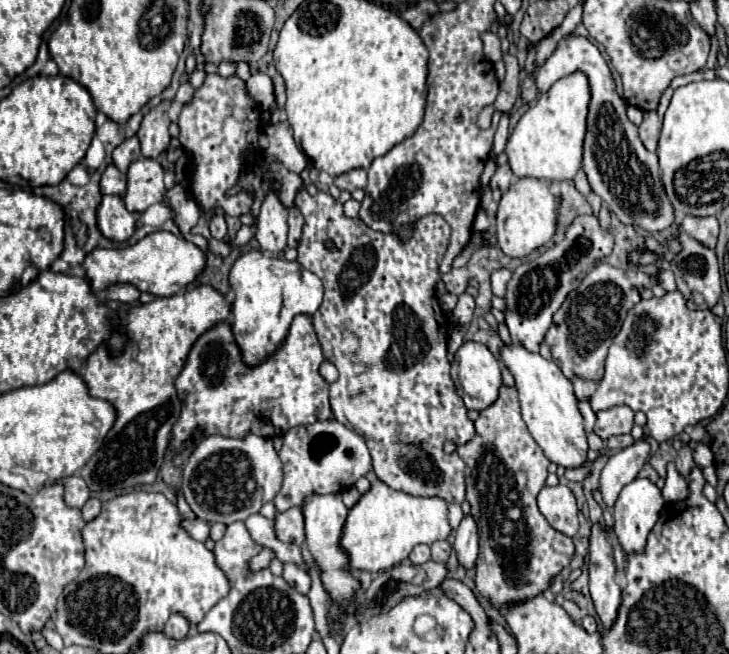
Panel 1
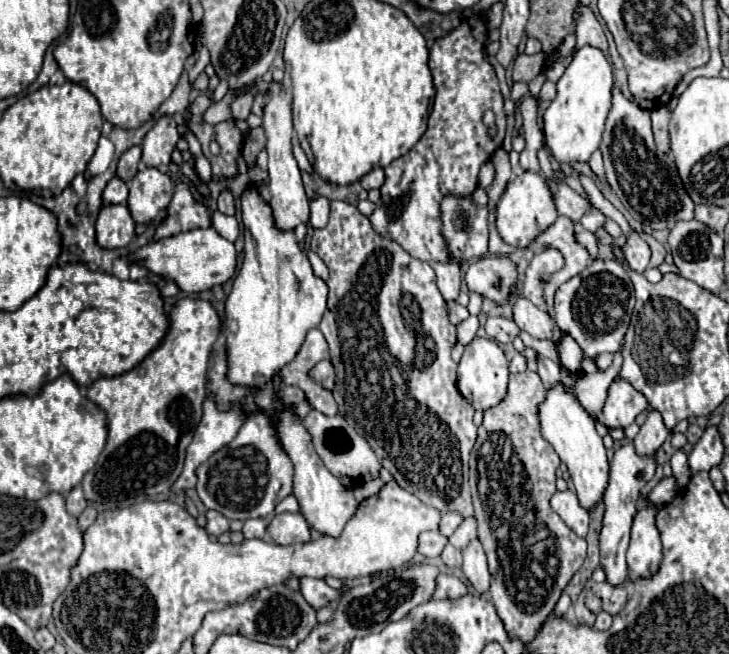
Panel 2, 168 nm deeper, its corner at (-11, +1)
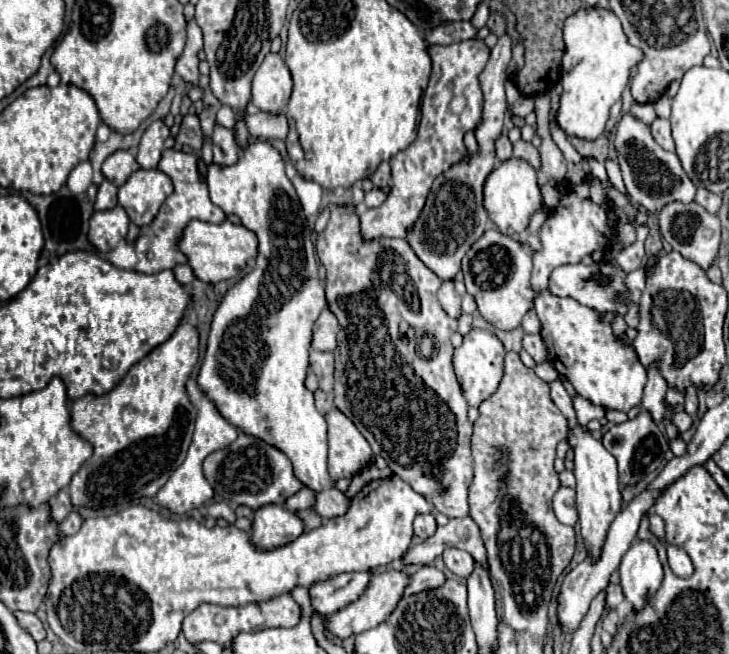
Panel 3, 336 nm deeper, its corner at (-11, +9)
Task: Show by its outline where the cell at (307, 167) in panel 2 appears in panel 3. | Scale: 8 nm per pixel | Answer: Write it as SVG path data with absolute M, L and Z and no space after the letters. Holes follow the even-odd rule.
M259 112L255 116L243 116L243 120L247 120L247 132L251 136L257 138L279 138L285 140L287 138L287 120L285 116L273 116L267 112Z

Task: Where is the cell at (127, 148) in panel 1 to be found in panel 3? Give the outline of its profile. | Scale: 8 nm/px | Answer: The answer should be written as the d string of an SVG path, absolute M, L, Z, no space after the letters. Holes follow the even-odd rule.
M117 150L103 162L103 176L113 184L121 186L139 168L131 150Z

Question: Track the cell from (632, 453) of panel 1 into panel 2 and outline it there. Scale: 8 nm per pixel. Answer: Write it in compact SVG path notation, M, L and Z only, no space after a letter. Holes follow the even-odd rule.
M649 408L647 420L645 420L645 424L641 426L639 434L635 436L633 444L635 444L635 448L637 448L637 452L639 452L641 456L651 456L651 454L655 454L657 448L667 440L667 436L669 436L669 430L665 428L661 414L659 414L657 410Z

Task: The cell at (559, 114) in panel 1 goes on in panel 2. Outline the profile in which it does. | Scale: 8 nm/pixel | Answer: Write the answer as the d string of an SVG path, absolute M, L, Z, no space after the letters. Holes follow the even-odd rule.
M583 46L573 54L571 64L557 82L557 96L545 112L545 144L557 162L587 162L601 144L605 118L611 110L611 90L615 74L605 50Z

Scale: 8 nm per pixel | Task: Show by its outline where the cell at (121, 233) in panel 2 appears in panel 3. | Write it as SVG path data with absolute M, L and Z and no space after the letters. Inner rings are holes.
M115 206L107 212L95 212L91 216L89 242L101 252L107 254L121 240L125 240L129 228L129 216L121 206Z

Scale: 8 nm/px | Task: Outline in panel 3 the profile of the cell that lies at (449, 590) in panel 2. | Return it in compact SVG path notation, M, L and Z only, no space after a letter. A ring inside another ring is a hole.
M427 564L427 566L421 566L413 576L411 576L411 584L407 586L405 590L405 596L411 596L411 594L419 594L423 590L435 590L439 586L443 586L447 582L445 574L435 568L433 564Z

